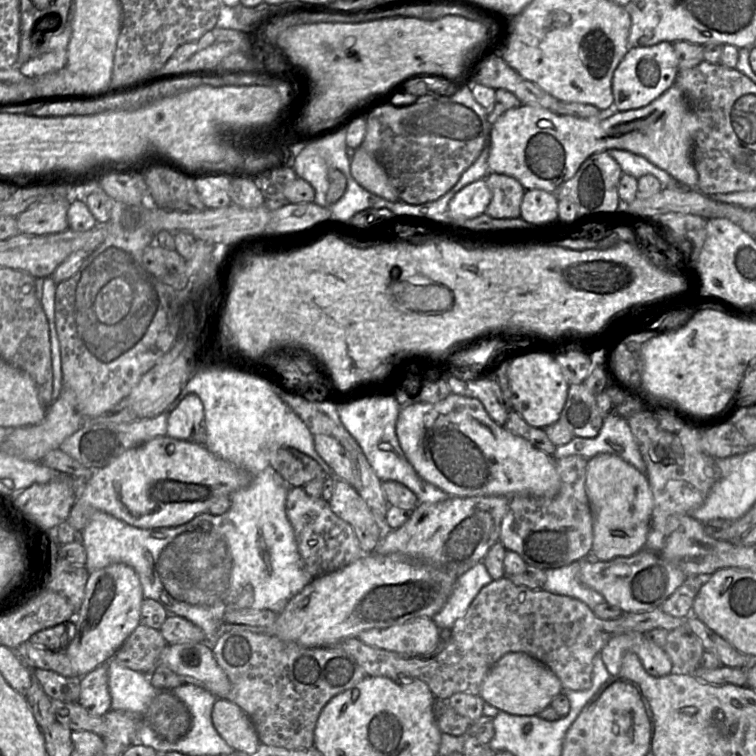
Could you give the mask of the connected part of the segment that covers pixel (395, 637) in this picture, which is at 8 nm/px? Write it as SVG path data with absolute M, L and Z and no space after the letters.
M418 617L387 628L372 628L356 638L380 649L409 655L430 654L440 642L440 628L429 617Z

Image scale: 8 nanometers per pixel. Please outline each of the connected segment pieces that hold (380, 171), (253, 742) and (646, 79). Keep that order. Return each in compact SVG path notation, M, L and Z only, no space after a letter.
M362 147L354 151L350 171L354 180L365 190L390 202L399 201L398 191L385 169Z
M216 699L212 709L212 723L222 739L234 750L253 754L260 741L249 716L228 699Z
M672 43L629 48L612 77L614 109L622 112L647 106L674 84L677 74L678 60Z

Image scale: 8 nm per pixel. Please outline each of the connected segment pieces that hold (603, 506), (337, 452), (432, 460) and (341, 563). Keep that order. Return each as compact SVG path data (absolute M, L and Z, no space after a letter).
M599 453L587 462L585 487L593 520L590 556L596 561L610 561L642 550L651 527L654 506L646 474L616 455Z
M316 434L314 446L320 457L334 470L339 480L353 485L351 461L339 441L325 434Z
M451 393L438 402L419 402L403 406L396 421L396 435L402 451L415 471L450 496L532 495L554 498L561 488L556 459L497 424L476 398Z
M290 487L286 515L294 530L304 567L312 579L339 570L366 554L360 548L353 527L331 510L328 501L310 497L303 487Z

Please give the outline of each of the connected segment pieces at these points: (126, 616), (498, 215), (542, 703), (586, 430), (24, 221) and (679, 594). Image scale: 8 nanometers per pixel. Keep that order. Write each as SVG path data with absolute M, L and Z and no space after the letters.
M116 563L90 573L82 605L73 618L76 634L65 649L78 677L85 676L113 658L140 624L143 599L140 579L127 564Z
M489 172L484 180L492 193L484 213L494 219L519 218L525 193L523 186L516 179L495 172Z
M510 652L501 657L484 677L480 696L484 702L498 708L500 711L512 715L533 716L538 715L558 694L562 693L559 678L545 665L524 652Z
M584 383L572 384L559 422L565 425L574 437L594 438L598 435L604 418L596 405L594 395Z
M44 199L16 216L19 233L47 235L68 229L67 199Z
M710 575L692 576L662 604L661 609L674 617L688 619L692 614L692 605L701 586Z

